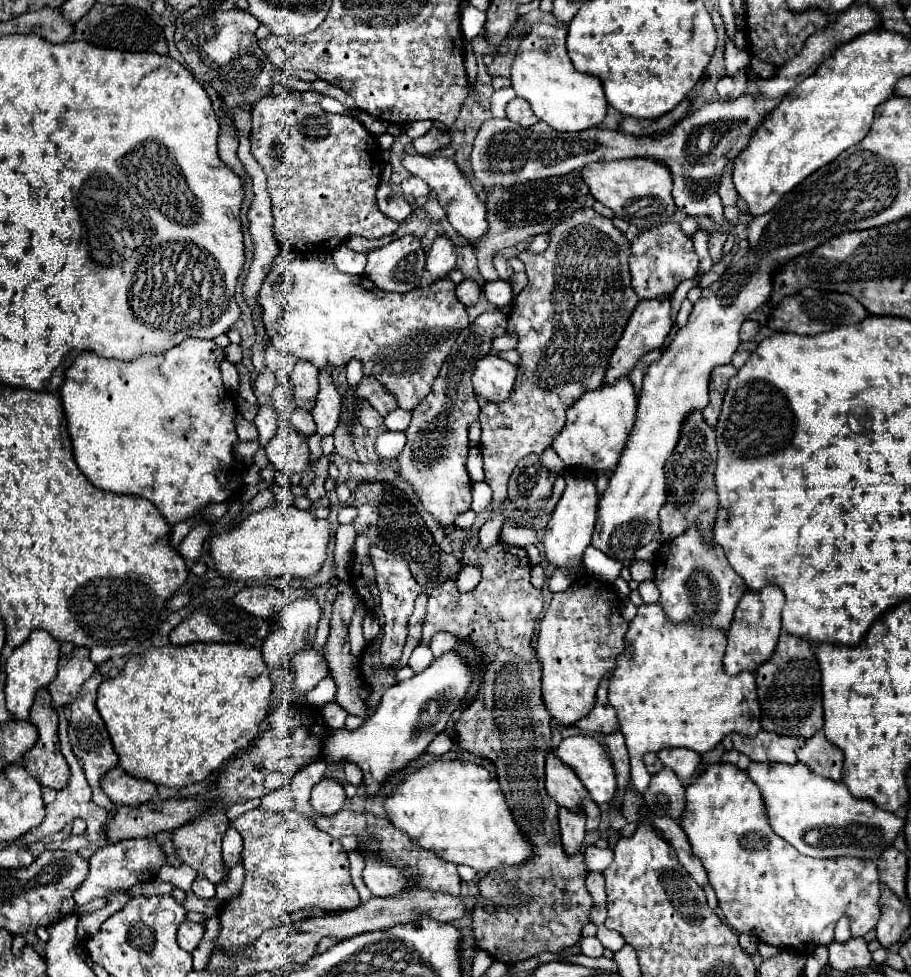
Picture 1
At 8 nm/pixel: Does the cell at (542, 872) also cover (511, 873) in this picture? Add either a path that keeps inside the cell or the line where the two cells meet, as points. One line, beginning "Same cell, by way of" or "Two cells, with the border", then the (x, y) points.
Same cell, by way of (527, 868)

